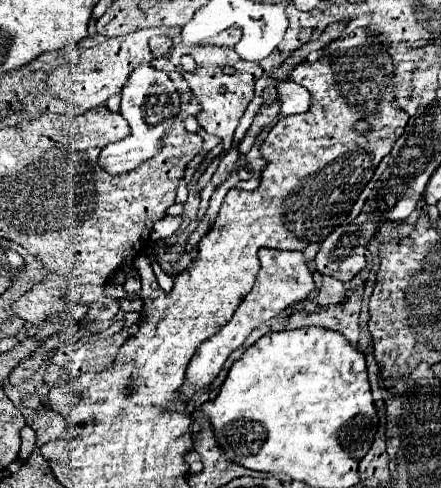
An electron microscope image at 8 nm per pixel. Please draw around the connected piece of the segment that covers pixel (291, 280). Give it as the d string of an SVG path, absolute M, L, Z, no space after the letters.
M259 249L259 261L261 261L261 269L257 273L257 281L251 289L251 293L243 299L243 303L237 307L235 315L231 317L231 321L227 325L223 325L215 335L211 335L205 343L199 345L199 349L195 351L189 369L187 369L187 379L183 389L185 397L193 397L201 387L209 385L217 373L221 371L225 359L243 345L243 341L247 339L247 335L271 321L275 315L279 315L285 307L289 307L295 301L303 301L307 299L307 295L315 289L313 283L313 273L307 267L307 261L303 257L301 251L277 251L277 249Z

